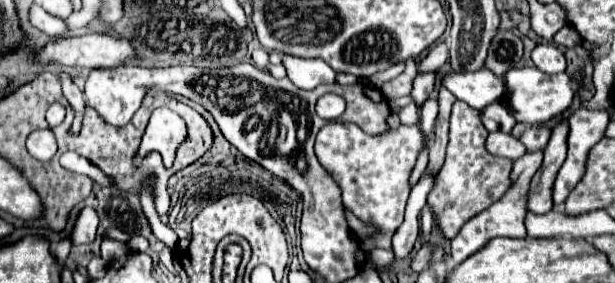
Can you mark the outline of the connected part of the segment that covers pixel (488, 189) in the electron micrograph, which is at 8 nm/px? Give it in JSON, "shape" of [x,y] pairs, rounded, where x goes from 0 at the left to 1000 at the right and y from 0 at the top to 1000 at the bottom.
{"shape":[[[741,357],[732,413],[732,505],[725,569],[709,625],[706,668],[696,689],[696,724],[706,753],[709,795],[725,845],[738,845],[761,774],[813,710],[816,689],[833,661],[833,562],[793,541],[787,519],[790,477],[793,470],[787,442],[777,428],[777,392],[764,385],[754,357]]]}

